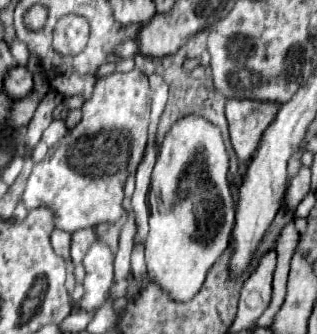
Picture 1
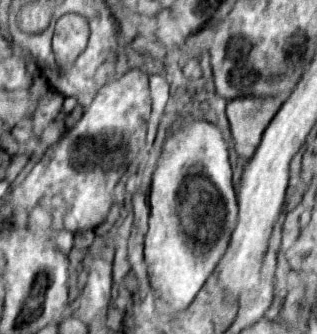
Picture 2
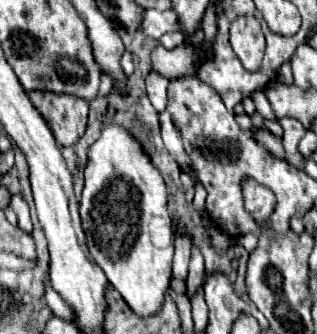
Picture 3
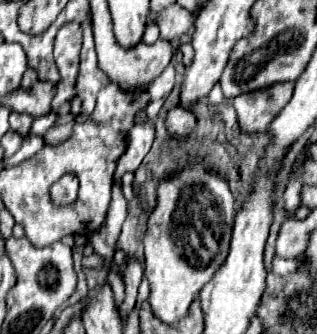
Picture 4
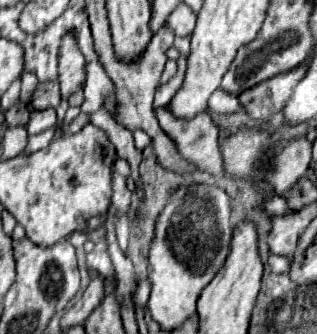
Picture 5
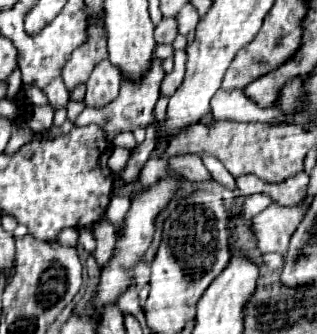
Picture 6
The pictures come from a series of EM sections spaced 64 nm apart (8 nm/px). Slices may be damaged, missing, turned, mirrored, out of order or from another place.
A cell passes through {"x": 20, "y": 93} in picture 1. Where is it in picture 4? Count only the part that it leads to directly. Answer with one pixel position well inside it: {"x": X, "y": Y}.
{"x": 3, "y": 68}

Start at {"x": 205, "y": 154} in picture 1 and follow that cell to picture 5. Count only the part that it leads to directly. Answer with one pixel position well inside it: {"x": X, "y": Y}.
{"x": 192, "y": 239}

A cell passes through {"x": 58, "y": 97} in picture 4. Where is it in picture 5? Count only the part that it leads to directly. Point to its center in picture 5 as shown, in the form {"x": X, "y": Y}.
{"x": 73, "y": 63}

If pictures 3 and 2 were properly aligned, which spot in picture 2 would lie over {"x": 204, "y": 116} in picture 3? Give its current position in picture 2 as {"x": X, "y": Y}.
{"x": 112, "y": 116}

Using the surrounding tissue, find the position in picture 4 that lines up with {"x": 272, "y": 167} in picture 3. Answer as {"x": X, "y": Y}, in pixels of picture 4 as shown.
{"x": 44, "y": 167}

